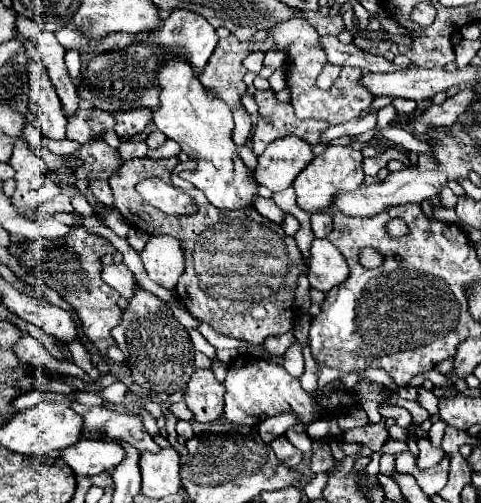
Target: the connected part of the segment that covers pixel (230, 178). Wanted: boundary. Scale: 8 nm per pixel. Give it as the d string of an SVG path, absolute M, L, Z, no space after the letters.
M172 60L162 66L158 82L162 86L162 106L154 112L154 124L168 138L176 140L192 160L198 162L198 168L194 172L180 172L180 176L200 188L206 194L208 202L216 208L236 210L250 206L258 192L248 178L248 168L240 160L236 144L232 142L234 122L230 108L222 100L204 92L204 86L196 80L186 62Z

